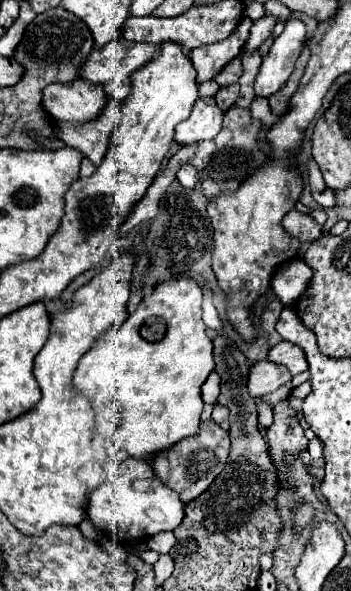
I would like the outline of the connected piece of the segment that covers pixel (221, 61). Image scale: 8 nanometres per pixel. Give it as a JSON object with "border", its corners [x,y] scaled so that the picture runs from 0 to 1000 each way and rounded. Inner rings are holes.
{"border":[[[695,29],[695,36],[684,36],[684,42],[638,69],[541,86],[541,100],[564,120],[564,140],[610,134],[615,124],[627,124],[627,117],[650,110],[650,103],[667,103],[689,90],[712,59],[712,42],[718,36]]]}

